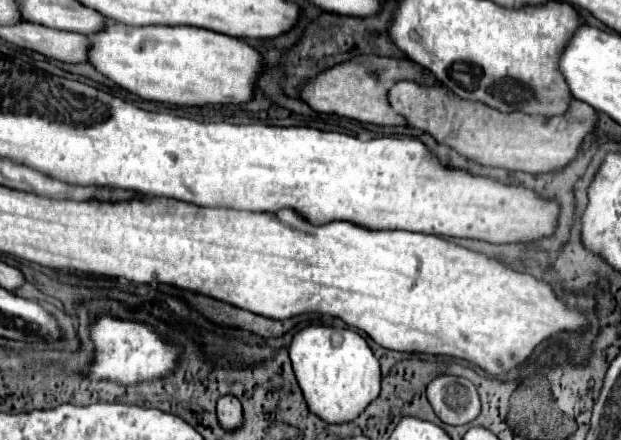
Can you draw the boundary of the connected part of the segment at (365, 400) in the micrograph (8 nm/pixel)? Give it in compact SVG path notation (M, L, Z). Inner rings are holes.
M309 326L297 332L289 346L289 358L309 410L327 424L345 424L353 422L377 398L381 392L381 370L379 360L361 334L343 330L341 346L333 348L331 330L327 326Z

